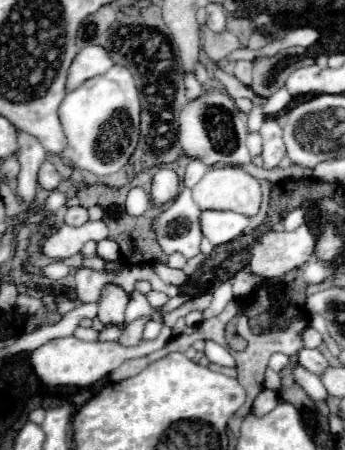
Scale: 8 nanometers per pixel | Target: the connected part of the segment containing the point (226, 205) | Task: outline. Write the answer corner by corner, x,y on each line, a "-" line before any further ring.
224,165
224,167
210,167
208,173
194,185
192,189
194,201
200,209
218,209
218,211
234,211
246,217
254,217
262,203
260,181
246,173
238,165

